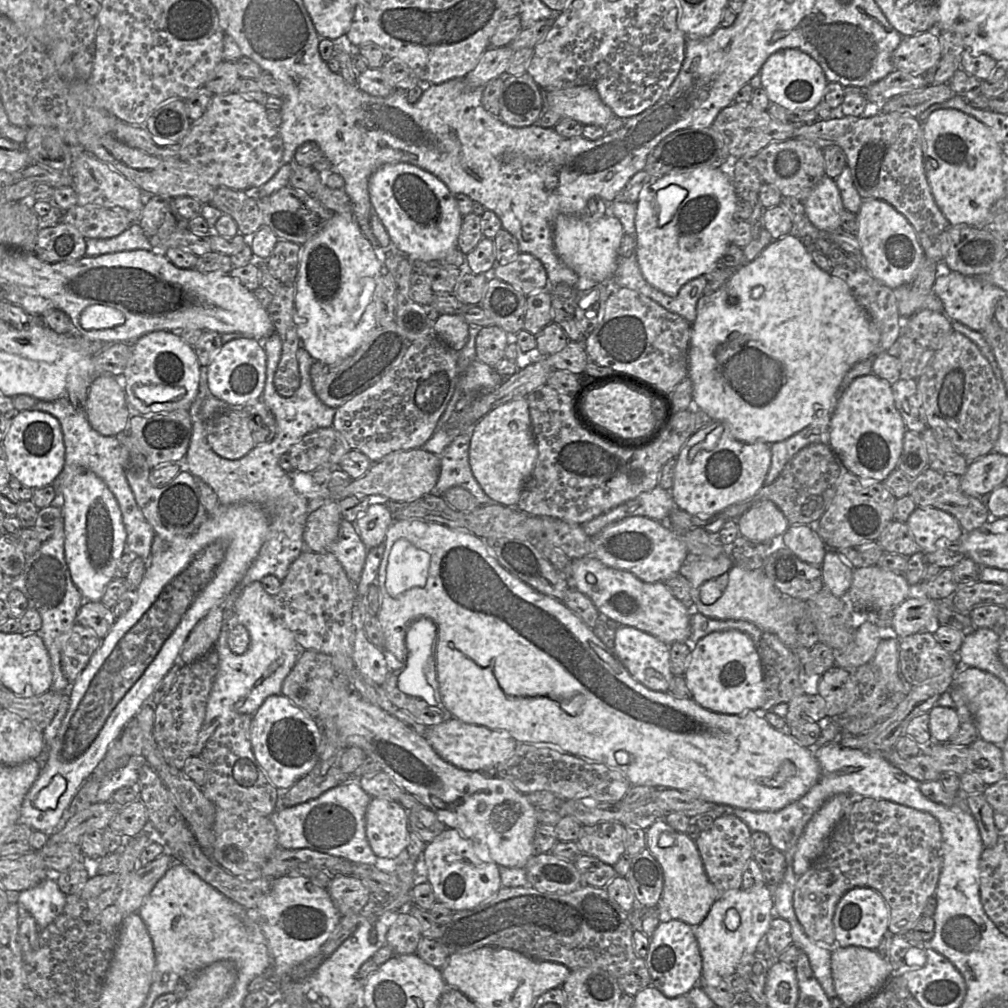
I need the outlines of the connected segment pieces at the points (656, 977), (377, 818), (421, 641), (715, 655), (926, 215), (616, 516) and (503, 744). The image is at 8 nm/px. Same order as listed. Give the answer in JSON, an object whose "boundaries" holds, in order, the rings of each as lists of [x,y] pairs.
{"boundaries":[[[[681,920],[660,922],[650,938],[646,967],[651,985],[668,998],[687,995],[701,982],[703,961],[695,937],[695,929]]],[[[373,797],[366,811],[366,837],[375,855],[394,859],[409,843],[408,811],[397,800]]],[[[421,618],[410,625],[405,638],[407,657],[399,673],[397,686],[403,693],[423,699],[429,705],[445,707],[442,701],[437,704],[435,691],[425,674],[426,665],[435,659],[436,638],[437,627],[432,620]]],[[[741,631],[711,632],[693,644],[684,678],[693,700],[712,712],[740,715],[762,707],[763,673],[757,645]]],[[[898,112],[860,117],[818,119],[797,127],[794,137],[819,147],[839,146],[862,199],[879,199],[892,205],[913,226],[924,255],[943,263],[948,249],[950,223],[937,206],[928,183],[923,159],[923,131],[919,118]]],[[[657,485],[650,491],[641,493],[609,511],[582,524],[587,535],[595,536],[605,527],[619,522],[627,517],[645,516],[657,521],[666,522],[670,512],[675,508],[675,502],[670,490]]],[[[451,717],[449,720],[431,726],[431,727],[427,727],[427,732],[425,735],[426,739],[428,740],[428,742],[431,744],[431,746],[435,749],[435,751],[447,762],[453,764],[454,766],[464,769],[464,770],[469,770],[469,771],[488,771],[488,770],[492,770],[494,768],[496,768],[499,764],[501,764],[502,762],[504,762],[505,760],[507,760],[516,750],[518,744],[524,744],[524,743],[518,743],[508,732],[506,731],[500,731],[497,729],[490,729],[487,728],[485,726],[481,726],[481,725],[476,725],[476,724],[469,724],[469,723],[465,723],[462,722],[460,720],[458,720],[457,718]]]]}

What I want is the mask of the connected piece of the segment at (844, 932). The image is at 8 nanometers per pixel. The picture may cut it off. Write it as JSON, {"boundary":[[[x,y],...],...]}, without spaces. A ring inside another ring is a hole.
{"boundary":[[[855,887],[847,891],[839,903],[833,917],[834,934],[837,946],[864,947],[876,951],[889,932],[890,911],[885,898],[875,889]]]}

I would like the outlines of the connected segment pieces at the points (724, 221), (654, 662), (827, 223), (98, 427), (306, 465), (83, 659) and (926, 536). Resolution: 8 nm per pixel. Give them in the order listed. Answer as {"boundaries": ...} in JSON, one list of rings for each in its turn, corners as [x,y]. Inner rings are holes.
{"boundaries":[[[[697,167],[668,173],[654,179],[644,187],[635,203],[636,258],[644,279],[664,294],[676,296],[685,283],[707,273],[720,261],[727,246],[731,244],[736,199],[737,195],[730,177],[721,169],[713,167]],[[669,185],[684,188],[687,195],[676,209],[672,219],[667,224],[660,226],[658,224],[656,194]]],[[[621,625],[615,631],[614,652],[635,680],[650,690],[668,692],[674,677],[670,664],[670,645],[647,632]]],[[[824,175],[803,201],[805,215],[819,230],[840,228],[844,206],[835,180]]],[[[100,373],[91,382],[85,416],[90,426],[104,436],[116,436],[126,429],[131,416],[125,389],[115,376]]],[[[329,427],[306,434],[287,454],[295,470],[312,473],[320,466],[338,468],[343,456],[351,450],[341,433]]],[[[79,623],[73,626],[61,654],[62,668],[70,683],[74,683],[86,668],[101,641],[90,628]]],[[[917,507],[906,523],[920,550],[925,553],[959,543],[965,534],[952,514],[934,507]]]]}

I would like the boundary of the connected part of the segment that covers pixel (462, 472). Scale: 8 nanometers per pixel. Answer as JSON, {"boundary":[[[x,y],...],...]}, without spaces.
{"boundary":[[[461,432],[440,455],[440,471],[437,483],[431,494],[442,496],[453,486],[469,491],[479,502],[486,505],[491,502],[472,474],[469,464],[470,432]]]}

